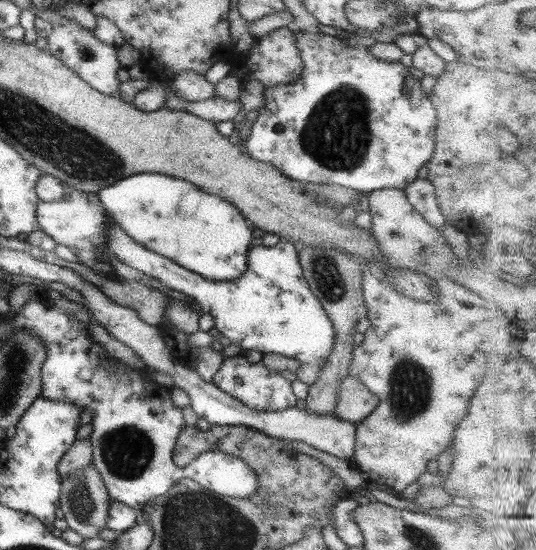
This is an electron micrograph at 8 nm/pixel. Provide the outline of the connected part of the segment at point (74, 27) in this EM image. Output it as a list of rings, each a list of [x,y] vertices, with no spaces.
[[[65,20],[65,24],[47,27],[46,51],[59,60],[67,69],[74,72],[87,86],[105,96],[117,96],[119,81],[115,77],[117,69],[121,68],[117,62],[117,48],[106,45],[93,37],[89,30],[81,28],[77,22]]]

